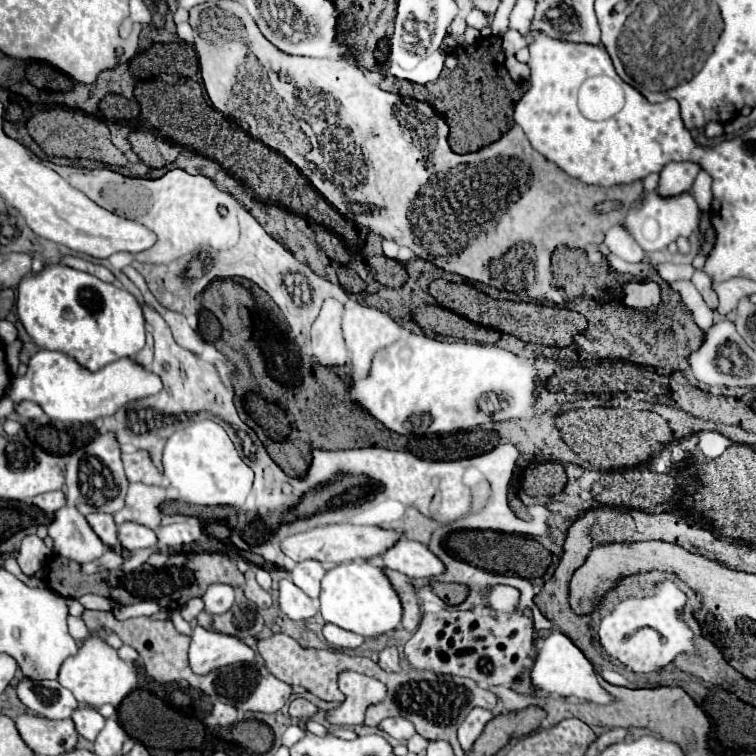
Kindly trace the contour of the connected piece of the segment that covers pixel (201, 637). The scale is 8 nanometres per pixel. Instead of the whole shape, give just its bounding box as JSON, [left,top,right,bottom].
[188,626,256,674]

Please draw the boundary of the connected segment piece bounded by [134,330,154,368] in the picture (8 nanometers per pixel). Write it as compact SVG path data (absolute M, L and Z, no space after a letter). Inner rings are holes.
M148 330L146 334L146 346L134 356L136 362L140 362L144 368L150 368L152 366L152 360L154 360L154 338L152 338L152 330Z

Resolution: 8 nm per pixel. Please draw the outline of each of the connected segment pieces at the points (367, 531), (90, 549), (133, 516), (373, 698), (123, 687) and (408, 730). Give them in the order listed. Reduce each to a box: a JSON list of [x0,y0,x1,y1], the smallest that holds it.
[[282,524,404,572],[48,506,106,564],[114,482,166,530],[326,670,386,726],[58,634,138,708],[378,718,416,742]]

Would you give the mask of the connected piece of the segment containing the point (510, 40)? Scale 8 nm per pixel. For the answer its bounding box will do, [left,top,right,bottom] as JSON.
[502,30,530,56]

